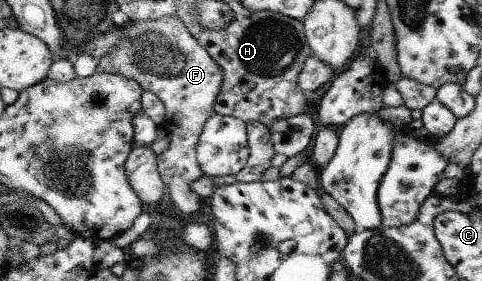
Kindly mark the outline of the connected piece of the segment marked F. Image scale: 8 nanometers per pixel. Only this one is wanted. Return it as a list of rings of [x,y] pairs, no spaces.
[[[171,16],[152,22],[132,23],[128,37],[114,54],[101,59],[96,73],[124,75],[137,81],[145,92],[154,93],[164,103],[167,114],[163,127],[170,137],[170,144],[168,149],[157,155],[158,170],[177,209],[181,213],[189,213],[189,219],[192,219],[198,213],[199,196],[191,191],[189,185],[204,175],[197,163],[196,145],[205,122],[215,113],[214,103],[224,76],[222,69],[209,57],[209,53],[205,53],[205,48],[197,43],[195,37],[191,37],[183,22],[177,16]]]

